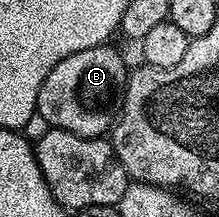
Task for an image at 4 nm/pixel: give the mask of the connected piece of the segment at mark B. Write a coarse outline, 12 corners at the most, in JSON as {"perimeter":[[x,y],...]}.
{"perimeter":[[112,45],[50,69],[36,115],[87,139],[114,122],[129,64]]}

